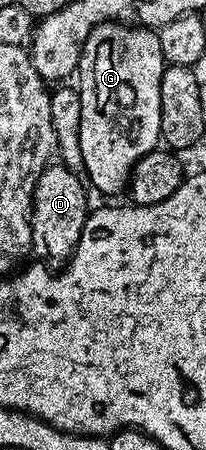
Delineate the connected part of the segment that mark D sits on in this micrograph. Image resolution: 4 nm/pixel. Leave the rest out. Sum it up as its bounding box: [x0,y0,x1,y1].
[31,165,89,264]

